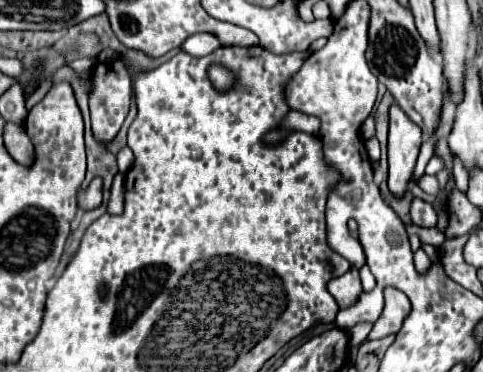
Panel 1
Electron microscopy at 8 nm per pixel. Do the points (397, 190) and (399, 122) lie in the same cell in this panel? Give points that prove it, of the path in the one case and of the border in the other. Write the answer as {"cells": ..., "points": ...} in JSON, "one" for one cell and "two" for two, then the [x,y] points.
{"cells":"one","points":[[394,177]]}

